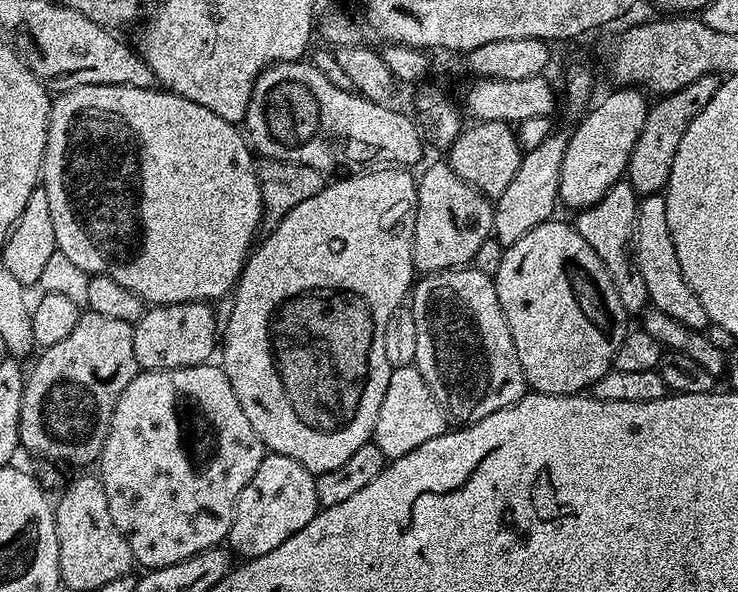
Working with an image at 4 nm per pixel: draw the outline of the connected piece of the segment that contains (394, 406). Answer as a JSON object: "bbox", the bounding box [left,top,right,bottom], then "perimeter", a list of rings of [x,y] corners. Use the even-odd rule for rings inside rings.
{"bbox":[374,366,446,461],"perimeter":[[[415,366],[393,368],[386,386],[386,398],[382,398],[382,410],[378,410],[374,442],[384,457],[394,461],[402,454],[410,454],[410,450],[418,450],[422,442],[430,442],[430,438],[441,436],[446,430],[444,420],[444,409],[434,398],[430,386],[426,386],[418,369]]]}

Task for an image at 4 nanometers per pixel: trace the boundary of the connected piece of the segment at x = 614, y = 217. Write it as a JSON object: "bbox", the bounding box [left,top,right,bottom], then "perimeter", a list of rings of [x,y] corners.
{"bbox":[574,178,649,318],"perimeter":[[[621,178],[617,184],[610,186],[594,206],[579,209],[575,213],[574,226],[586,242],[590,242],[590,250],[602,258],[610,278],[614,282],[614,290],[618,290],[618,299],[627,310],[629,317],[636,318],[649,307],[646,294],[646,281],[642,279],[642,270],[638,270],[634,255],[634,237],[636,234],[636,215],[640,200],[627,179]]]}

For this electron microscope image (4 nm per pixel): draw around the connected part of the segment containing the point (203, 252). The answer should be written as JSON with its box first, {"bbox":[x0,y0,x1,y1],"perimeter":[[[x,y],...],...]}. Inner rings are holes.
{"bbox":[42,84,264,306],"perimeter":[[[99,84],[78,86],[69,92],[59,93],[53,99],[48,119],[42,186],[50,202],[50,218],[54,218],[54,238],[58,251],[66,254],[66,258],[70,258],[70,262],[74,262],[78,270],[82,270],[85,274],[114,278],[114,282],[126,286],[126,290],[130,290],[152,306],[181,304],[195,300],[215,302],[231,293],[253,251],[254,241],[257,239],[256,231],[261,231],[262,228],[264,203],[260,193],[258,160],[245,133],[237,125],[226,122],[226,118],[218,118],[214,110],[206,110],[206,106],[190,102],[190,98],[182,98],[159,87],[135,88],[129,84]]]}

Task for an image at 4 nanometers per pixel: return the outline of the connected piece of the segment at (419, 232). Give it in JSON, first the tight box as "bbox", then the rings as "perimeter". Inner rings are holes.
{"bbox":[412,162,494,273],"perimeter":[[[446,162],[432,164],[424,173],[419,173],[416,186],[416,225],[414,226],[414,250],[412,267],[417,273],[447,272],[450,268],[473,263],[479,246],[492,236],[492,210],[494,204],[474,186],[462,182],[458,174]]]}

